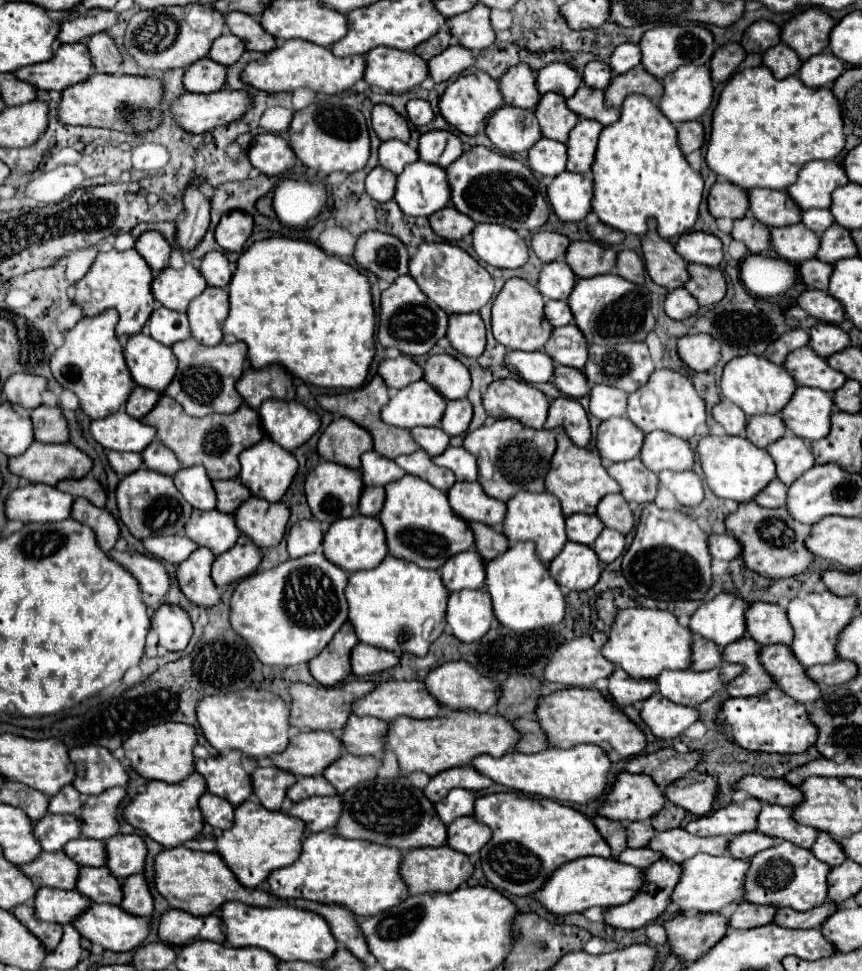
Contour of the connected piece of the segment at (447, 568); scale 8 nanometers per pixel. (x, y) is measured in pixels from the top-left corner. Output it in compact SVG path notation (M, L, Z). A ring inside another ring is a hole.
M468 550L464 554L456 554L456 558L448 558L440 568L440 576L444 588L448 592L458 592L466 588L482 588L484 586L484 560L476 550Z

